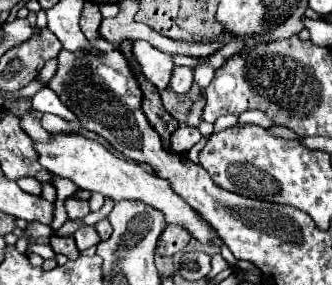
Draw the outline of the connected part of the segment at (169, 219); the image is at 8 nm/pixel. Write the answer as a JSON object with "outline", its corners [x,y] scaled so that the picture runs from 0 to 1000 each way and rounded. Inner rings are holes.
{"outline":[[[160,470],[160,498],[142,498],[142,505],[105,498],[105,526],[117,533],[123,582],[136,582],[154,611],[184,618],[184,625],[208,625],[226,653],[238,653],[250,667],[304,674],[310,688],[322,688],[346,709],[358,709],[358,702],[431,709],[479,744],[491,744],[497,786],[527,786],[527,793],[557,800],[605,856],[654,863],[654,870],[672,863],[672,842],[654,821],[636,821],[630,786],[611,765],[599,765],[593,744],[545,688],[533,688],[521,674],[509,632],[491,632],[473,611],[443,604],[425,575],[413,575],[401,561],[334,540],[292,491],[268,491],[244,470]]]}

